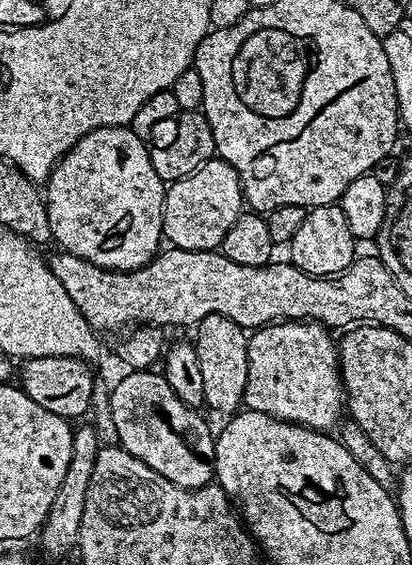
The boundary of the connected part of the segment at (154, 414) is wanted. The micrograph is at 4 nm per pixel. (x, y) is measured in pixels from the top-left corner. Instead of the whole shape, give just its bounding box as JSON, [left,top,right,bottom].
[111,370,215,487]

